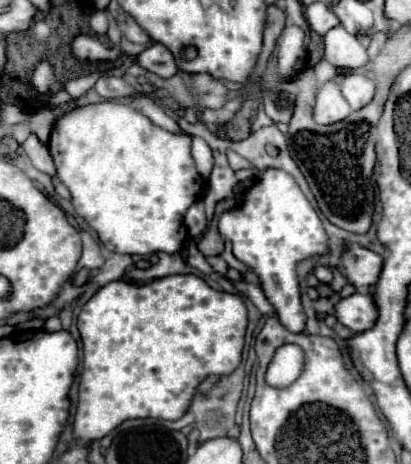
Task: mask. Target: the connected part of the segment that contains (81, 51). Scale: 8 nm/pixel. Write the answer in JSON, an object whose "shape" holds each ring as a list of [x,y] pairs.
{"shape":[[[78,35],[72,43],[72,51],[78,59],[88,59],[88,61],[114,61],[120,55],[118,47],[108,49],[96,37],[90,35]]]}

